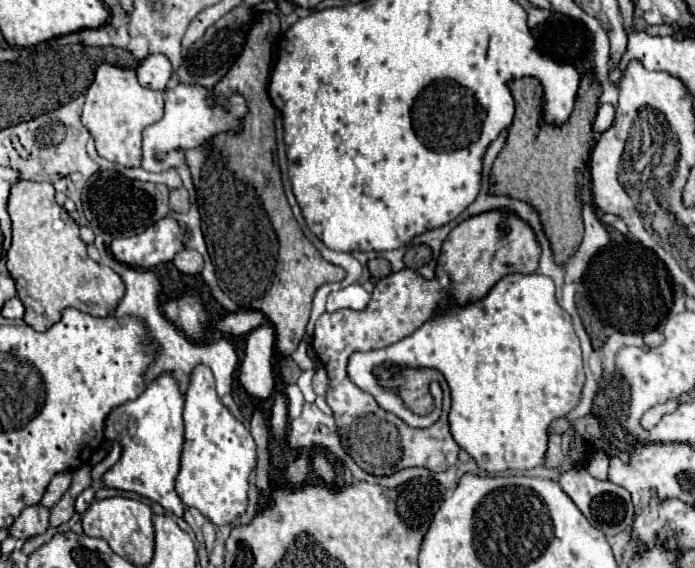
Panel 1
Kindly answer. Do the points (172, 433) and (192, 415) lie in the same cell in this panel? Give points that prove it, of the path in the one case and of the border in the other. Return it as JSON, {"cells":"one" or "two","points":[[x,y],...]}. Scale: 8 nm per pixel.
{"cells":"two","points":[[184,394],[184,446],[175,490],[181,497],[187,510]]}

